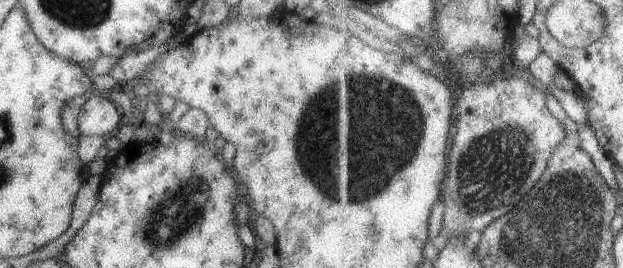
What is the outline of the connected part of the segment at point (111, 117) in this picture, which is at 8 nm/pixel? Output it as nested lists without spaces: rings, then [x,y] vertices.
[[[104,94],[92,96],[78,113],[78,128],[81,135],[97,136],[106,139],[106,135],[124,123],[121,109],[116,110],[112,100]]]

